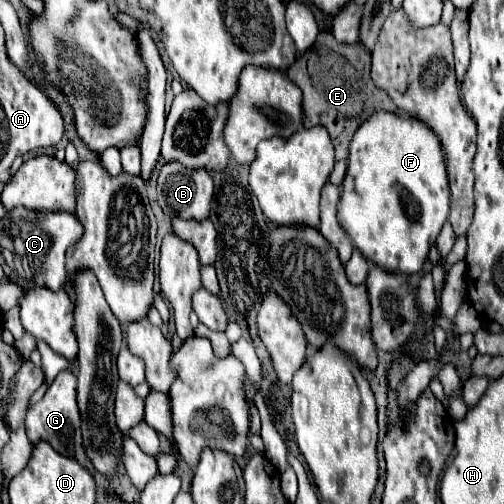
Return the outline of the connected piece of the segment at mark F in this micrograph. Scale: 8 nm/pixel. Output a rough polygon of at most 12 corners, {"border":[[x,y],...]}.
{"border":[[377,111],[337,217],[365,259],[417,273],[449,217],[437,135]]}

